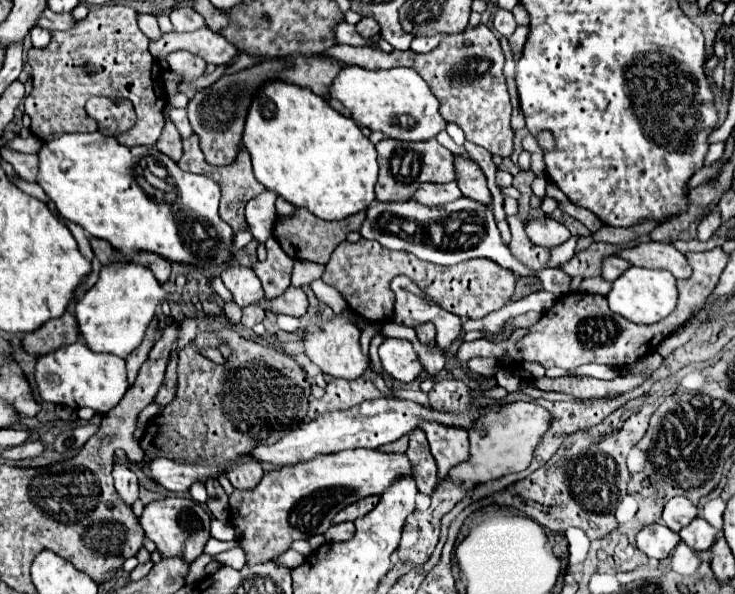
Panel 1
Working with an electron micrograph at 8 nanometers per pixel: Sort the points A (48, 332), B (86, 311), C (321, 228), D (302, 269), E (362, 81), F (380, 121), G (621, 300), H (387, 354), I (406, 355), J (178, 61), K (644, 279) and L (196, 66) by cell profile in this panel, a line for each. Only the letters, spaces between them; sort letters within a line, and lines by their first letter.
A
B
C
D
E F
G K
H I
J L

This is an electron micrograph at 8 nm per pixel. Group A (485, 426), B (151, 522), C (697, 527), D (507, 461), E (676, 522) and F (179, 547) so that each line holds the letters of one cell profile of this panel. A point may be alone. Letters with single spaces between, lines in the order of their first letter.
A D
B F
C
E

